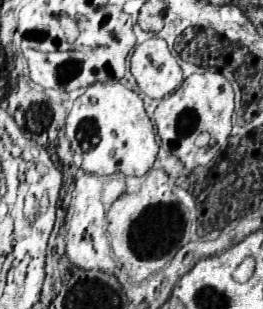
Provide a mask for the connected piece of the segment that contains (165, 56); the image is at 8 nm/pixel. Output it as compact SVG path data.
M158 35L134 47L130 55L130 73L134 75L140 91L152 99L166 97L184 79L182 69L166 47L166 41Z

